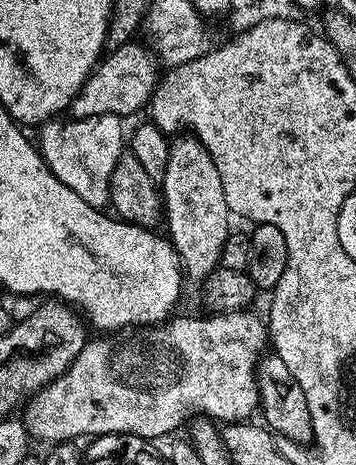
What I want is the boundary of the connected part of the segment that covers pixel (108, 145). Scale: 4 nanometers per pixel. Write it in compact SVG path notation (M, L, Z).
M120 114L96 115L86 119L66 118L66 123L60 123L60 118L54 117L40 124L41 143L39 139L39 150L45 164L87 205L98 209L105 209L110 206L109 186L111 185L111 173L115 173L115 165L120 161L123 148L126 146L127 135L121 132Z

